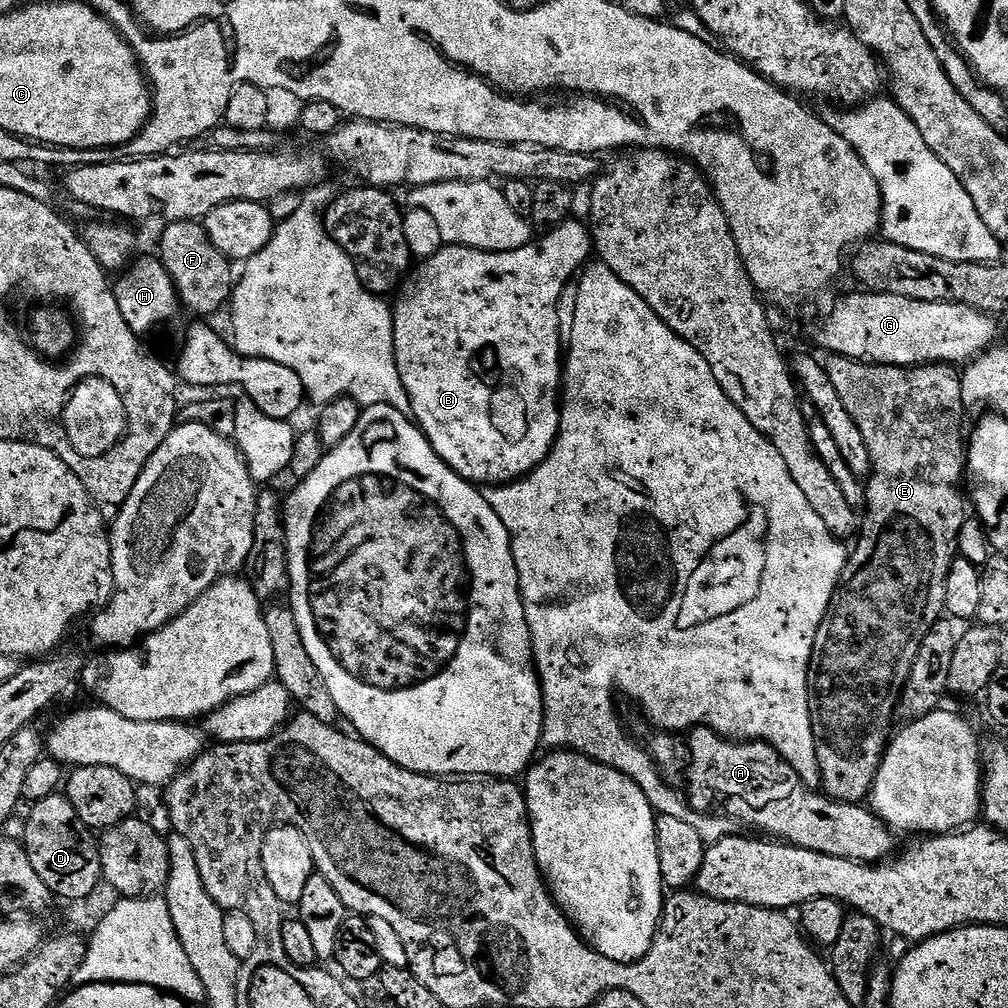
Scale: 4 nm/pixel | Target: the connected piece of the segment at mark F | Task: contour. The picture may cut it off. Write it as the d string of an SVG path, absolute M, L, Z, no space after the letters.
M173 220L167 225L168 229L160 236L160 251L158 257L169 272L170 278L176 287L179 303L197 312L197 317L208 318L211 312L216 312L220 307L227 305L232 299L234 287L234 272L232 276L233 261L227 260L210 242L203 223L195 220Z

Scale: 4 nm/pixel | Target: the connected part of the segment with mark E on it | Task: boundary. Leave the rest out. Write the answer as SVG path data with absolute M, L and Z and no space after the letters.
M829 355L823 361L826 374L830 374L830 382L834 382L834 390L838 390L838 398L842 398L842 406L850 410L850 418L862 430L862 438L866 438L866 450L870 450L872 475L867 477L864 490L866 511L863 513L864 525L859 525L860 541L848 553L848 561L844 573L840 575L840 584L836 588L834 598L828 607L826 618L816 635L812 661L808 667L808 697L812 703L812 725L816 735L818 750L818 766L823 791L833 800L843 800L846 804L859 804L867 801L872 794L872 787L884 754L890 743L892 715L897 715L900 697L904 695L904 687L910 678L910 670L918 658L918 650L936 625L937 620L945 615L946 580L950 574L953 560L958 556L960 535L966 519L966 492L960 489L960 483L966 480L966 428L964 432L964 415L966 409L962 402L961 373L950 364L918 364L915 368L899 368L893 364L862 364L858 360L847 360L844 356Z

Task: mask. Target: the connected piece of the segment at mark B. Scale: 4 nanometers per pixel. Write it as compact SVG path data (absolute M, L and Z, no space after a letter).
M569 218L564 223L545 231L540 241L524 244L520 248L515 248L509 252L487 252L486 250L478 250L477 248L467 248L466 246L458 246L450 244L438 250L438 254L434 254L429 260L421 260L407 273L406 279L399 285L398 291L395 293L396 302L392 308L392 321L394 322L394 350L396 351L396 361L398 362L398 374L402 378L402 386L406 386L406 394L412 403L410 413L411 419L417 428L424 433L424 437L430 442L430 446L438 453L444 461L456 471L463 480L467 480L477 486L495 486L497 484L510 484L514 480L519 480L522 476L527 476L529 472L533 472L543 460L552 453L552 447L556 444L556 435L560 432L560 409L562 407L562 343L559 336L558 322L558 302L562 295L562 290L570 281L589 263L588 255L593 255L592 233L589 225L584 224L575 218Z

